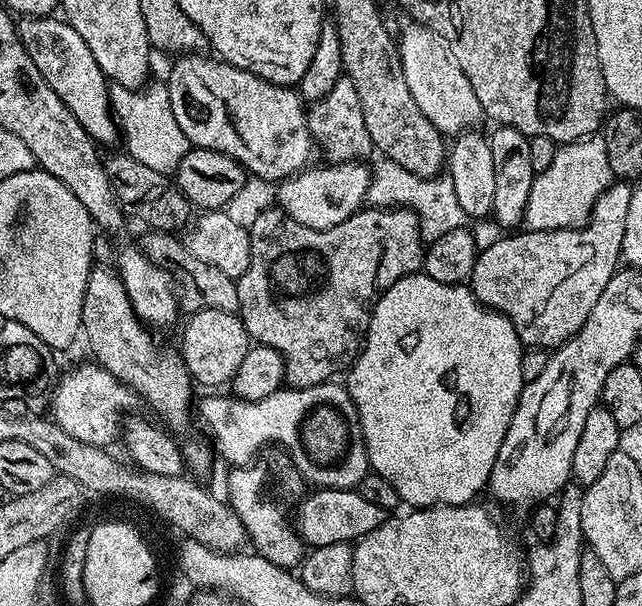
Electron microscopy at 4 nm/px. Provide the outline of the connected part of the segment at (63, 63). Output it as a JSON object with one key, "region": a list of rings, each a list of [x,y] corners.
{"region":[[[55,15],[21,19],[18,27],[22,46],[26,46],[26,54],[30,54],[34,66],[38,66],[38,70],[42,74],[42,78],[46,78],[50,90],[54,90],[54,94],[58,94],[58,98],[62,98],[62,102],[70,110],[70,114],[74,114],[74,118],[78,118],[78,126],[82,126],[82,130],[86,130],[86,134],[90,134],[90,138],[96,141],[97,145],[112,144],[115,140],[117,143],[118,125],[110,107],[110,81],[98,66],[98,62],[94,62],[94,54],[90,54],[90,46],[86,46],[82,34],[78,34],[78,30],[74,30],[74,26],[70,26],[67,19],[56,19]]]}

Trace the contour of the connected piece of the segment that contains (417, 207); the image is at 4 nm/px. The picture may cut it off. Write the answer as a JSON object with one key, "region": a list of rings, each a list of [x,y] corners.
{"region":[[[383,159],[380,164],[373,167],[371,184],[368,187],[367,203],[371,207],[404,207],[411,209],[419,218],[420,236],[426,244],[436,241],[444,233],[448,233],[452,229],[465,227],[468,217],[465,211],[458,204],[458,198],[455,197],[455,191],[451,177],[435,176],[425,177],[412,174],[405,167],[398,166],[392,160]]]}

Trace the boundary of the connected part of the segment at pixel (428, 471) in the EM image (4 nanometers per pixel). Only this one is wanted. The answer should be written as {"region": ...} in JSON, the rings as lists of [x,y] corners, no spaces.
{"region":[[[418,271],[413,276],[398,278],[398,282],[394,282],[394,286],[390,286],[390,290],[386,290],[386,294],[382,294],[382,298],[374,306],[368,334],[364,337],[364,346],[360,349],[356,363],[347,373],[348,380],[346,379],[346,387],[360,415],[369,469],[386,478],[386,482],[390,482],[390,486],[398,490],[401,501],[413,509],[435,508],[442,504],[473,503],[477,499],[476,495],[487,489],[488,479],[494,470],[494,458],[498,458],[502,438],[506,438],[510,418],[514,418],[514,410],[520,401],[526,383],[524,352],[526,353],[525,345],[520,343],[510,318],[480,303],[467,283],[434,282],[434,278],[424,275],[423,271]]]}

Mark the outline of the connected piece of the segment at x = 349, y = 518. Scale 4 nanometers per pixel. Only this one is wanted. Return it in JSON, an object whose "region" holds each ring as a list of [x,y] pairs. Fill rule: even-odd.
{"region":[[[321,488],[311,492],[297,505],[294,526],[305,545],[312,548],[354,542],[376,530],[390,515],[387,509],[363,498],[357,489]]]}

